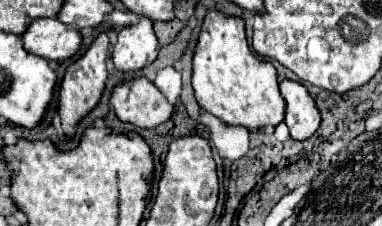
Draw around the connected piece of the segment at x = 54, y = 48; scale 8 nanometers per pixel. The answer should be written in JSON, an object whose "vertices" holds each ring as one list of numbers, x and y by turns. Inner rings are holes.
{"vertices":[[58,19,32,21,32,25,24,33,22,41,30,53,36,53,50,61,70,59,82,47,80,31,60,23]]}

